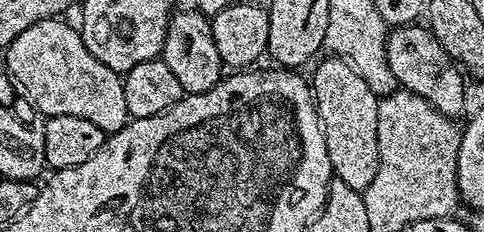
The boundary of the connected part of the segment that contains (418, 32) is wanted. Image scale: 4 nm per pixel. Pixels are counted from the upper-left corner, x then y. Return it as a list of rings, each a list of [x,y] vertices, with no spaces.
[[[413,24],[389,29],[386,38],[386,60],[396,77],[398,87],[421,96],[440,114],[451,118],[458,117],[464,108],[465,75],[461,67],[452,61],[446,48],[438,44],[438,40],[427,25]]]

